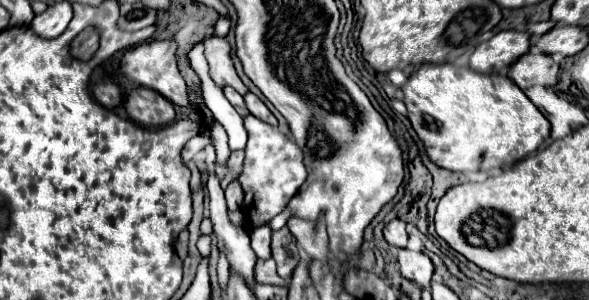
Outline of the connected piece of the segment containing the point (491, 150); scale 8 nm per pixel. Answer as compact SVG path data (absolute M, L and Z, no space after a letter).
M426 64L408 78L408 82L402 86L402 92L404 102L408 104L408 120L422 140L428 158L436 166L452 172L486 172L496 166L514 164L536 152L550 136L550 124L544 114L506 76L480 74L454 64Z

